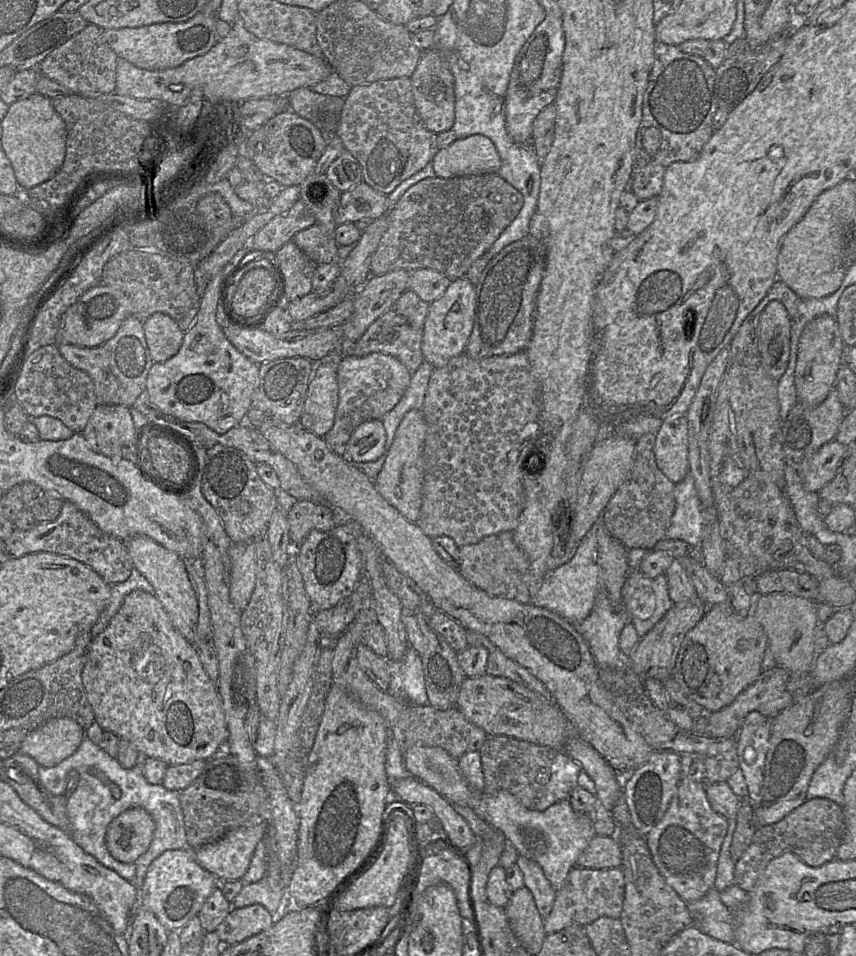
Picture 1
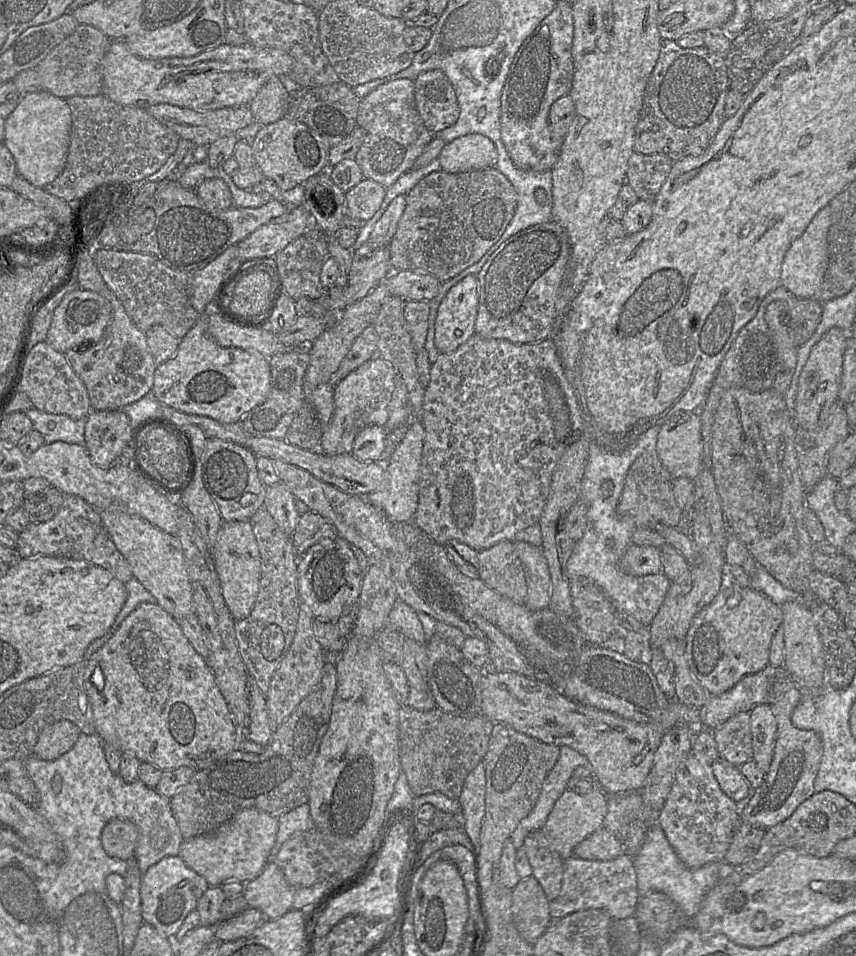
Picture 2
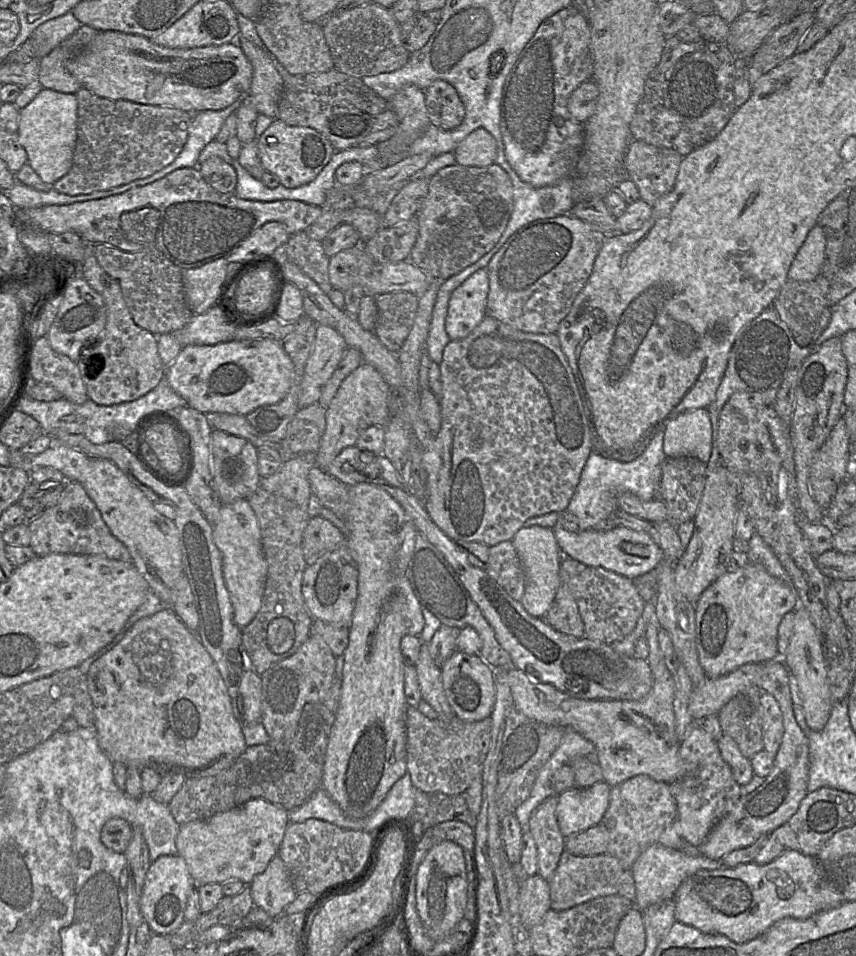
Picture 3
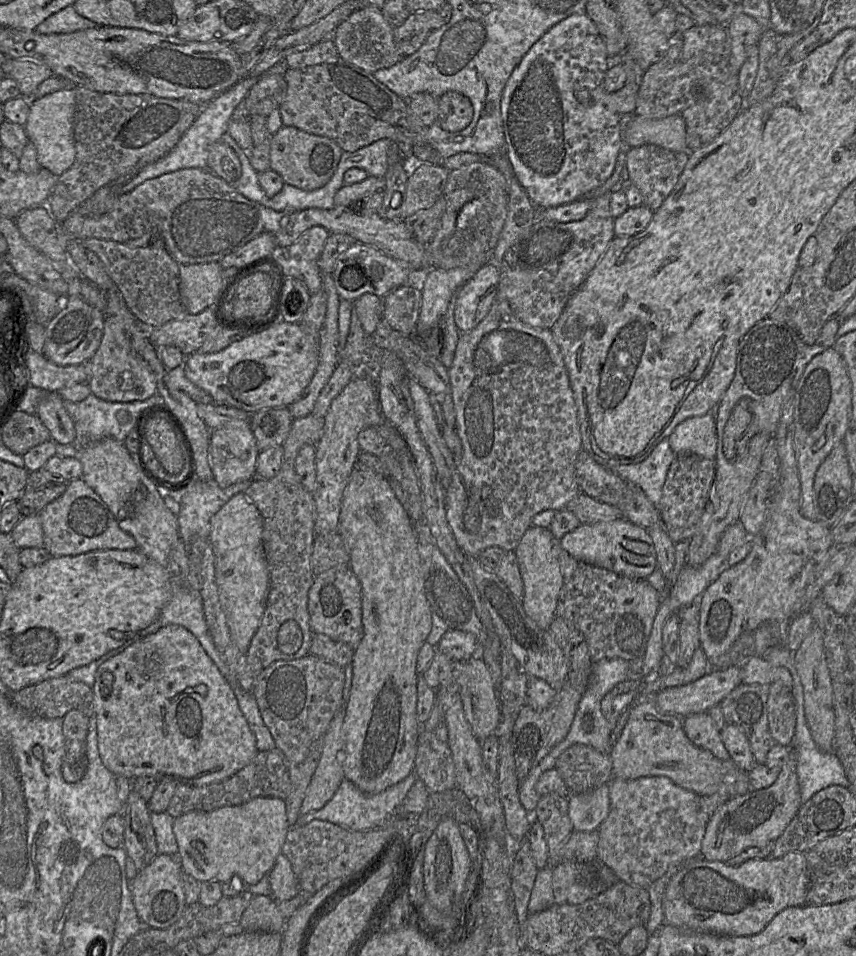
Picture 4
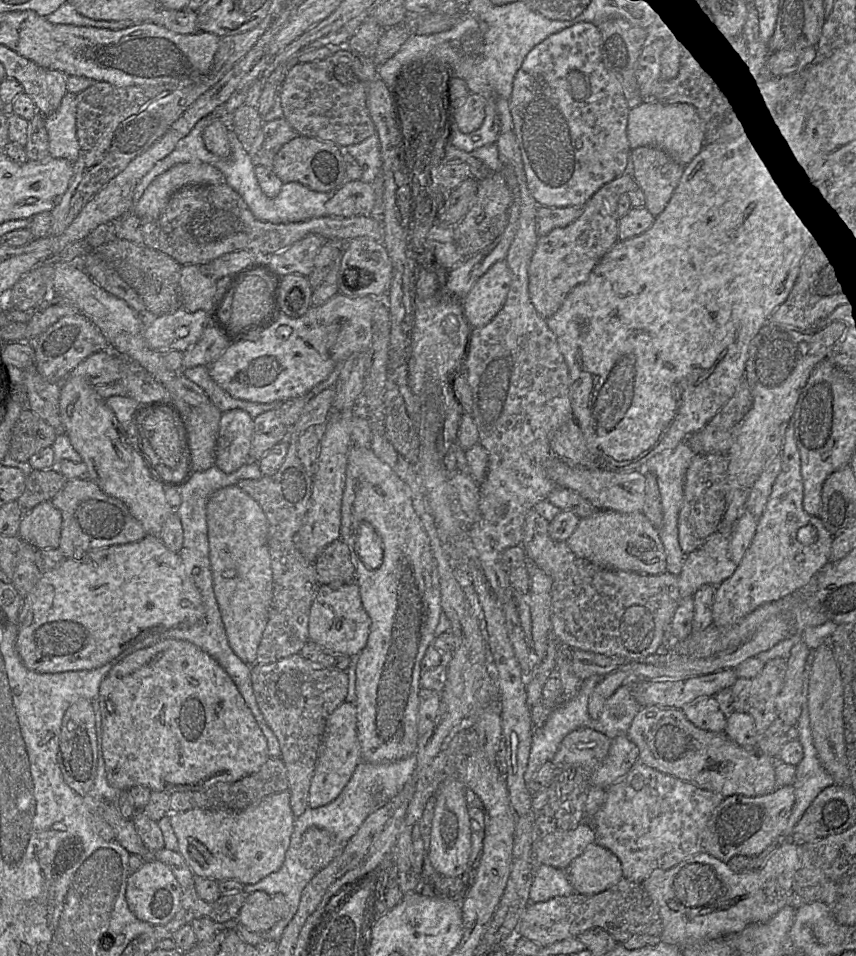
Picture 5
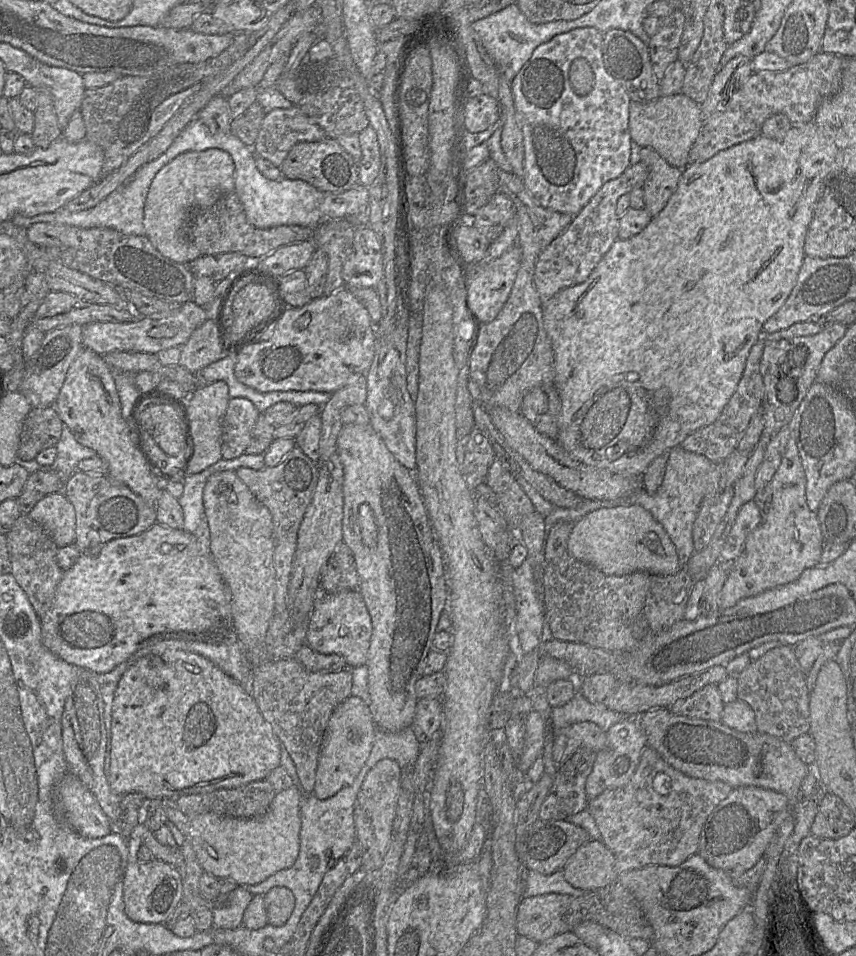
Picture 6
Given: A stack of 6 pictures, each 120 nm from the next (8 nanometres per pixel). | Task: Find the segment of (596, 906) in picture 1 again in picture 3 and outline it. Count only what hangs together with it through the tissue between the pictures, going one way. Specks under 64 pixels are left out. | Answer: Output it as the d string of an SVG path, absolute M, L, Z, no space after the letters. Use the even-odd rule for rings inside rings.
M566 849L548 882L551 909L563 911L598 897L620 895L633 901L636 896L631 870L625 869L619 860L607 853L595 856L576 856Z

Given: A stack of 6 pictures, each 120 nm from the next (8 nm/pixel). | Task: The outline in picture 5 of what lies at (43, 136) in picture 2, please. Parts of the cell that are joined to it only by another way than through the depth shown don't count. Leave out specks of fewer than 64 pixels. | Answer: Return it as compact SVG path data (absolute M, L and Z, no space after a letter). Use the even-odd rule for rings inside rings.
M67 92L58 109L45 117L49 140L49 156L63 158L74 163L79 155L76 131L76 95Z

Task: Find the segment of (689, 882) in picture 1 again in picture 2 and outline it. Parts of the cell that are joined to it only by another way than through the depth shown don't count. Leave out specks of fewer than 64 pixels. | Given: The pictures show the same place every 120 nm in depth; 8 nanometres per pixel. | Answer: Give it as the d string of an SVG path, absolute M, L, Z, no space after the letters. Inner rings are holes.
M689 752L676 771L657 822L680 861L690 869L722 862L740 823L738 805L722 791L712 766L704 754Z

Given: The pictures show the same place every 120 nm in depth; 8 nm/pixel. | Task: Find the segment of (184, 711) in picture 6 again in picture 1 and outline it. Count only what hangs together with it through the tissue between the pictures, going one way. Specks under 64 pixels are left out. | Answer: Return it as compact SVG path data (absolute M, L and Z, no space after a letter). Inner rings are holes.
M134 590L127 594L118 612L100 634L92 638L89 652L81 673L82 683L93 709L95 721L105 730L113 732L119 738L130 741L143 757L156 758L168 766L191 763L196 760L209 760L224 748L228 730L225 722L222 700L218 693L217 683L213 682L204 670L193 644L174 627L171 619L155 596L143 590Z

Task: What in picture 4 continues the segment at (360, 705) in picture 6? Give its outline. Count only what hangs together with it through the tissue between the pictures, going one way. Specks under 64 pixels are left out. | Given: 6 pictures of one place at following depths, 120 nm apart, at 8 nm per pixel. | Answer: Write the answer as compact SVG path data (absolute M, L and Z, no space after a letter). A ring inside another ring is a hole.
M345 706L332 718L324 736L321 756L303 799L300 814L323 808L345 779L343 722Z

